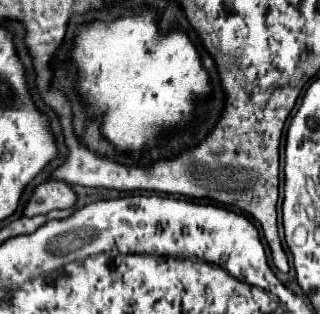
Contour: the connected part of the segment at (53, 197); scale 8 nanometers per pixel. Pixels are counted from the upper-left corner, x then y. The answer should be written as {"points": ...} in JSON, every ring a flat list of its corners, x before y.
{"points":[[47,181,33,189,31,197,25,203,23,217,35,217,45,215,51,209,69,209,75,203,75,193,67,183]]}

